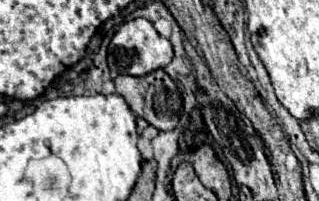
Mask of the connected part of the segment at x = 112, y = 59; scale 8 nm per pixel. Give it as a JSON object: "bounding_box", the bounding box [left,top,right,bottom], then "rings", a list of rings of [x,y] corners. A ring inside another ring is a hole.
{"bounding_box":[108,19,174,75],"rings":[[[132,19],[126,21],[118,33],[112,37],[110,47],[108,47],[108,67],[110,71],[116,73],[126,73],[126,75],[148,75],[156,69],[166,67],[174,57],[172,45],[168,39],[160,37],[154,25],[148,19]]]}

